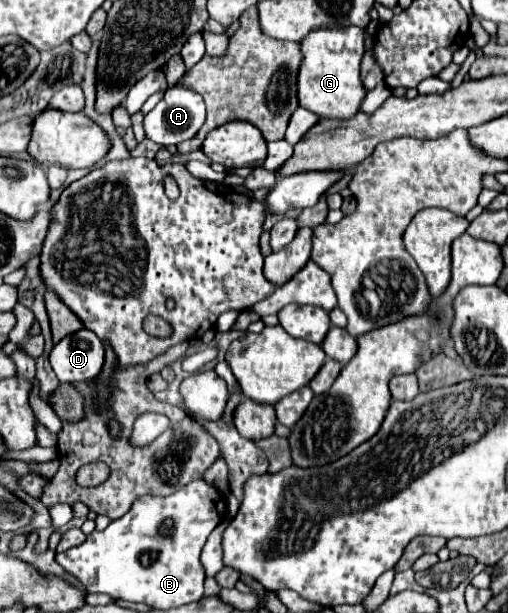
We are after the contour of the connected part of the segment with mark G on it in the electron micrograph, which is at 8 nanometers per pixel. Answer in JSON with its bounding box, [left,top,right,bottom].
[297,27,367,119]

